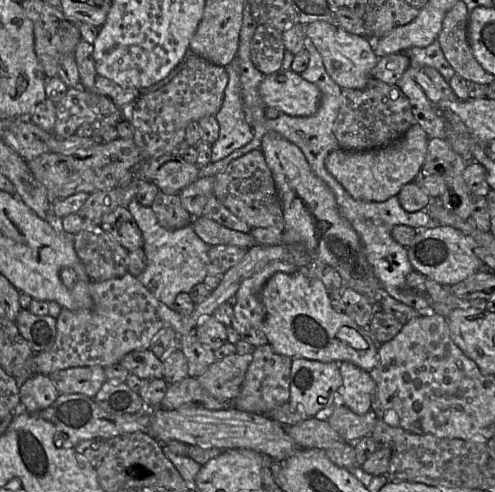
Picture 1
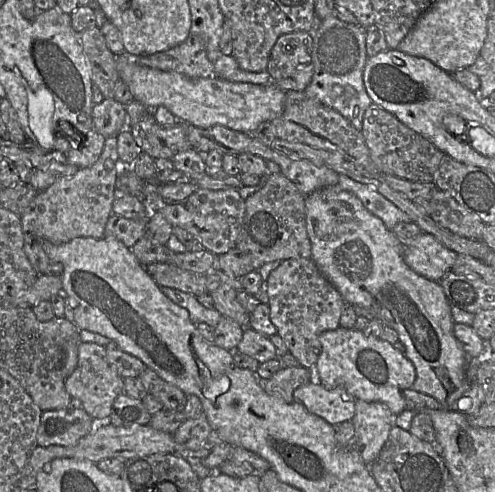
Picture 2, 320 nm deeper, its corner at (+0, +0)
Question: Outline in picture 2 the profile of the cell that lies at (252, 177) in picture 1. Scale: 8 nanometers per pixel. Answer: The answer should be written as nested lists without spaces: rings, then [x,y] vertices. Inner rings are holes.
[[[280,171],[264,177],[260,187],[245,199],[245,215],[236,247],[249,256],[253,271],[266,263],[289,258],[311,259],[306,230],[305,196]]]

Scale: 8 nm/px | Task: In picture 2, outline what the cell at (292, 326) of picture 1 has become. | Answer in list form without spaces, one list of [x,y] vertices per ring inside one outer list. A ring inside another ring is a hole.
[[[341,326],[323,332],[319,336],[319,342],[321,350],[315,365],[320,379],[318,384],[322,383],[327,389],[343,387],[356,400],[381,402],[394,416],[406,409],[403,391],[412,388],[416,370],[404,353],[380,338],[366,336],[363,331]]]

